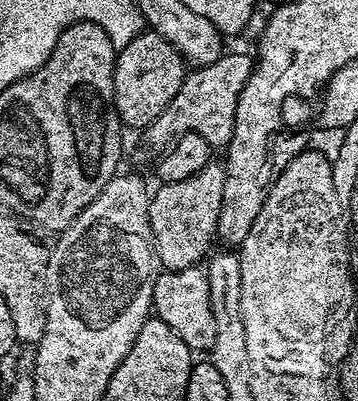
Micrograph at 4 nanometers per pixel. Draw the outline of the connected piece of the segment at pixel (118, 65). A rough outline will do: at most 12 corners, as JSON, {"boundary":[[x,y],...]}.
{"boundary":[[153,28],[121,47],[114,113],[145,131],[188,66]]}

